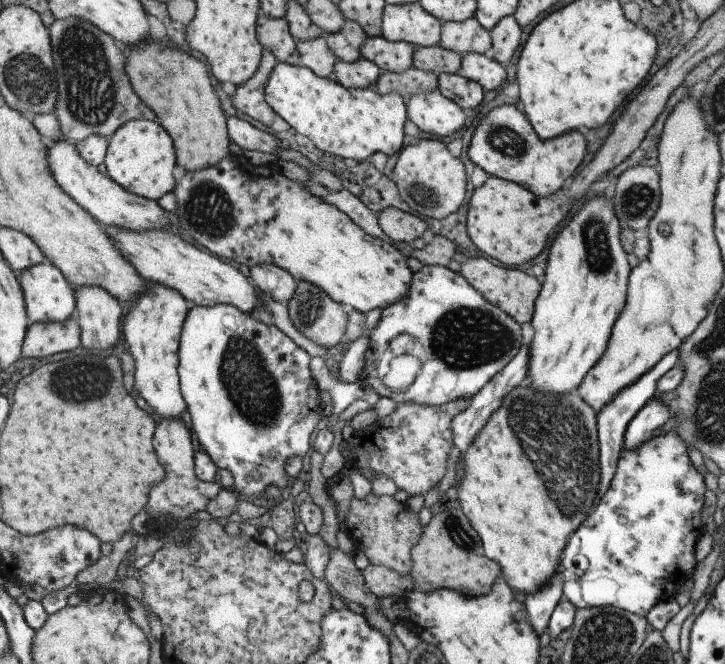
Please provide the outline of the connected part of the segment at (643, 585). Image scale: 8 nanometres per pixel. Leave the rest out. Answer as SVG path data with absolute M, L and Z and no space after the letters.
M676 431L664 432L660 436L652 436L646 442L640 444L638 448L622 449L609 489L598 500L598 504L594 506L589 517L569 536L567 545L563 550L561 558L563 598L569 600L574 607L581 609L612 606L645 618L650 609L654 608L660 601L666 598L673 598L677 592L677 588L682 586L681 582L685 578L692 578L698 563L694 555L696 552L696 543L698 542L698 538L704 533L702 530L704 526L702 524L702 506L704 506L704 500L706 500L704 493L707 492L707 488L704 483L703 474L692 465L686 449L685 442Z

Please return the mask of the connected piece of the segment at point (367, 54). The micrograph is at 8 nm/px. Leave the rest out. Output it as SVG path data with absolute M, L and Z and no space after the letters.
M383 35L366 37L360 45L361 56L378 65L381 72L400 72L413 65L416 47L406 41L389 41Z

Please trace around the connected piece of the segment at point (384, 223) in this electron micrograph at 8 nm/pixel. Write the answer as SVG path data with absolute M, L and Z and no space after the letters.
M386 207L379 212L377 221L382 233L394 242L410 243L416 238L429 235L426 219L411 211L404 212L399 208Z

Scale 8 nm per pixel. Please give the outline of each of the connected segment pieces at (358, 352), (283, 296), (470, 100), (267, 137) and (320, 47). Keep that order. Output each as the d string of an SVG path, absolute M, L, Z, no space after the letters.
M364 329L363 333L351 342L348 351L342 358L338 367L339 380L344 384L359 382L365 367L365 356L369 345L369 331Z
M274 265L251 268L250 281L274 300L290 300L295 295L297 281L291 274Z
M440 73L437 75L437 88L442 96L453 100L463 110L476 108L482 102L485 91L477 82L468 80L456 73Z
M226 117L226 122L229 137L238 146L248 150L258 150L258 152L267 151L268 154L280 158L280 148L283 144L277 136L261 131L246 120L236 117Z
M324 36L310 40L299 40L295 43L300 55L300 64L311 68L312 72L315 72L318 76L334 78L334 65L338 59L330 50Z

